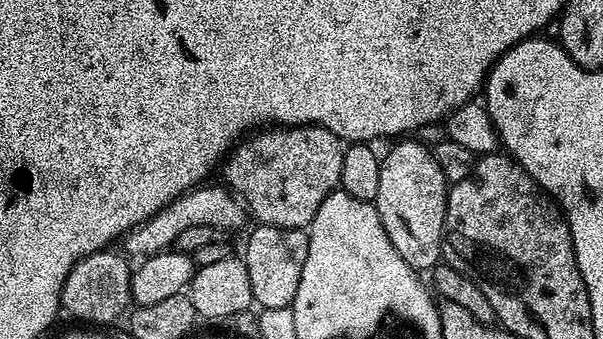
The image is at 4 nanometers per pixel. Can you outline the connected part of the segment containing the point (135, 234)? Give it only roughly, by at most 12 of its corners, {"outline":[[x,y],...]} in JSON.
{"outline":[[202,184],[129,230],[126,254],[168,250],[187,227],[222,235],[247,210],[224,184]]}

